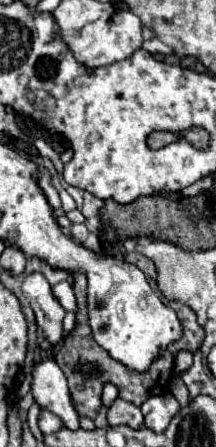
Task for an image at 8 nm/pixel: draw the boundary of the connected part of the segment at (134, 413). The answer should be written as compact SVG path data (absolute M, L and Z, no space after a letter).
M116 398L112 402L112 406L108 408L108 424L110 426L126 424L130 428L142 428L144 418L142 418L142 412L138 406L134 406L132 402L126 402L122 398Z

